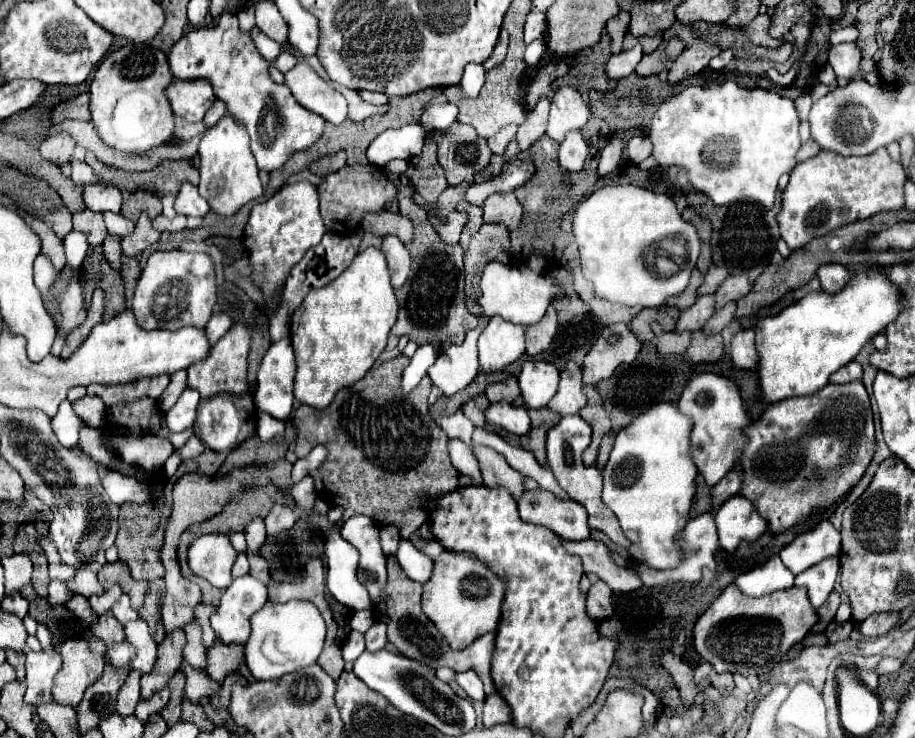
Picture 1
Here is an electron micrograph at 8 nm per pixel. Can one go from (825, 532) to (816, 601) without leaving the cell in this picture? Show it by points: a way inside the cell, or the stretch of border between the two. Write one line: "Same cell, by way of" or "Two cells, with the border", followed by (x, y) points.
Two cells, with the border (794, 576), (799, 575), (799, 573), (804, 573), (807, 569), (809, 569), (809, 567), (817, 565), (817, 563), (824, 561), (827, 557), (839, 556)

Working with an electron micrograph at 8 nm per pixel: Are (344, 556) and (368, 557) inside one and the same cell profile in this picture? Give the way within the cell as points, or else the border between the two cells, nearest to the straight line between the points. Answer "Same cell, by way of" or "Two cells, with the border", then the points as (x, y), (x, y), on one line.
Two cells, with the border (340, 524), (341, 537), (353, 545), (354, 550), (358, 551), (357, 579), (369, 592), (373, 607)

